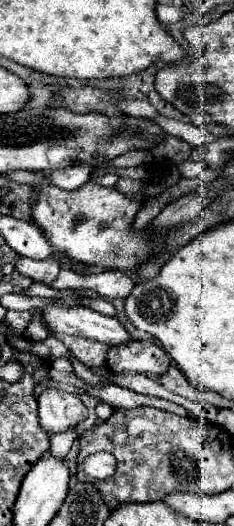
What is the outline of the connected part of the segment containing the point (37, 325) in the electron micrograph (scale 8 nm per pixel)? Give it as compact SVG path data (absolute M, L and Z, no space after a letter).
M34 311L34 317L32 317L30 325L26 327L26 331L24 331L24 337L32 339L32 341L42 341L42 339L46 339L48 335L50 335L50 333L48 333L48 329L46 329L46 327L44 327L44 323L42 323L40 311Z

